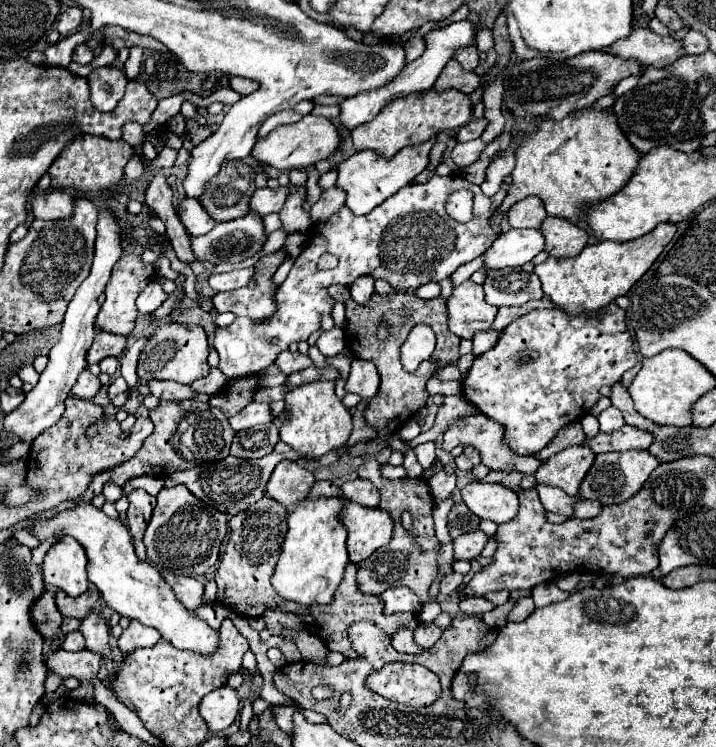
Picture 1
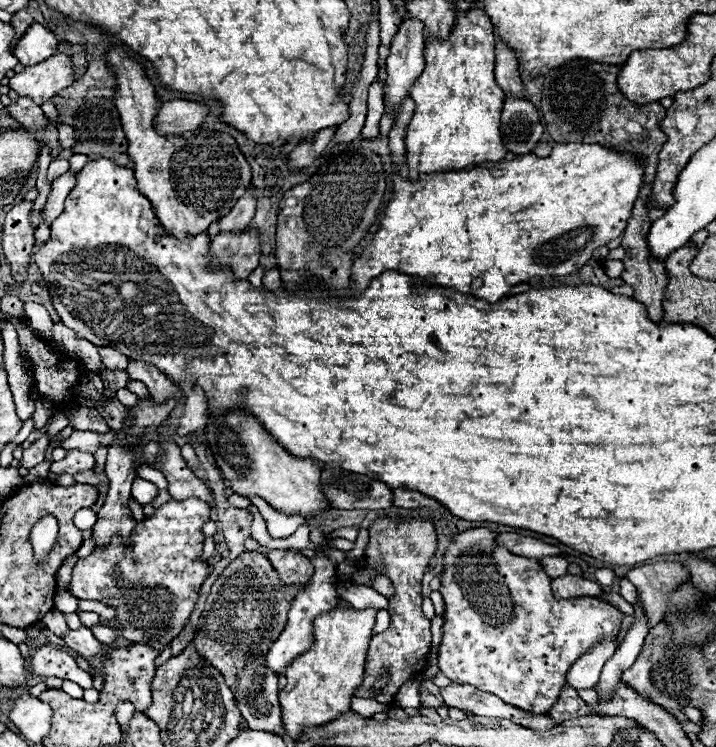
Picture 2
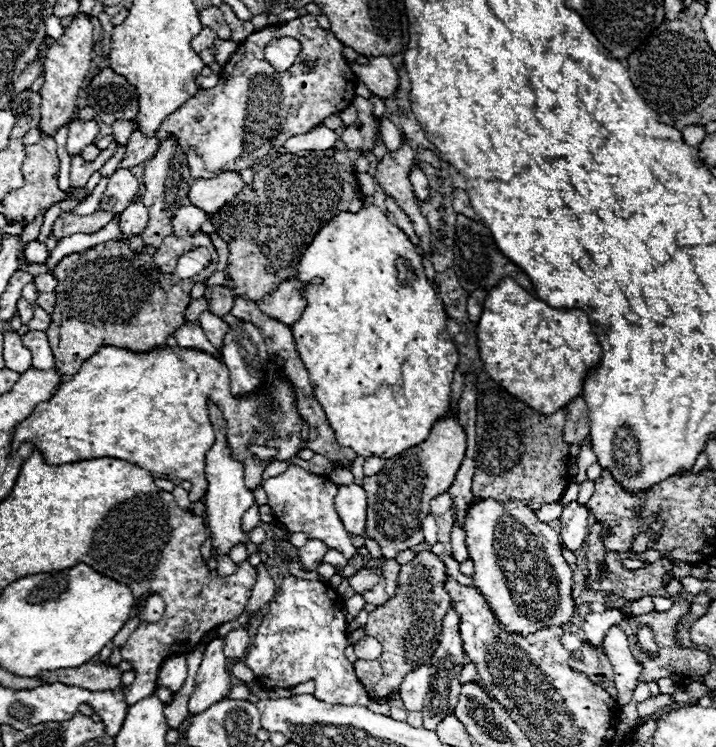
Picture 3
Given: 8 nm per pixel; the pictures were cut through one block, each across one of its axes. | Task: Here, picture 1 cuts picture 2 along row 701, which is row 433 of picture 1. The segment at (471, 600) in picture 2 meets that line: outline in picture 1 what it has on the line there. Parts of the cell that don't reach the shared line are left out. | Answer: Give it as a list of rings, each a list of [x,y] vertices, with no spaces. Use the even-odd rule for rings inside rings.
[[[616,304],[602,308],[598,314],[568,316],[560,308],[532,310],[502,330],[496,346],[474,358],[462,380],[464,398],[482,414],[502,424],[502,442],[518,456],[532,456],[552,442],[560,428],[586,416],[600,398],[602,386],[614,386],[620,376],[638,362],[632,336],[626,328],[626,312]]]

